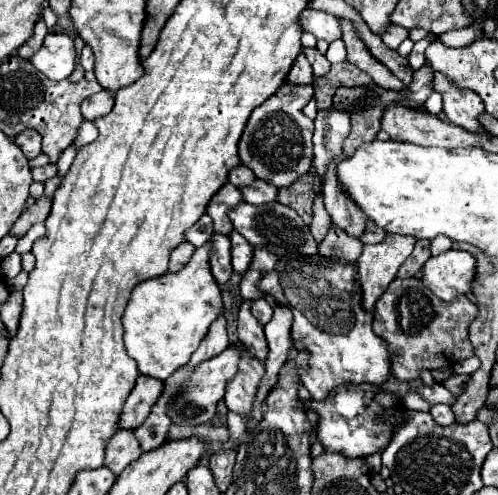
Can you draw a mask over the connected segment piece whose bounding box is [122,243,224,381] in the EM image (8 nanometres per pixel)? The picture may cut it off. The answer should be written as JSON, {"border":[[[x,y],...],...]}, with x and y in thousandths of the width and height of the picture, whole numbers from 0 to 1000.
{"border":[[[426,491],[398,499],[365,547],[285,568],[265,588],[245,640],[249,697],[257,717],[273,725],[285,758],[333,770],[357,741],[382,729],[382,717],[398,705],[422,657],[450,632],[446,588],[418,539],[422,503]]]}

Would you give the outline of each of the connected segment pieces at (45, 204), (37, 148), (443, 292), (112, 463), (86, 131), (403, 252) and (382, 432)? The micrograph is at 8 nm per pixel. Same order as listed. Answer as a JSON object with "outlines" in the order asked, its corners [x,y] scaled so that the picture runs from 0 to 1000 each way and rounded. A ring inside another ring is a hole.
{"outlines":[[[[80,398],[64,418],[48,422],[48,430],[36,438],[36,446],[28,451],[20,471],[28,471],[32,479],[44,479],[68,451],[92,446],[92,438],[100,430],[100,418],[104,418],[104,402],[100,398]]],[[[64,261],[44,265],[40,273],[28,277],[28,285],[44,297],[44,305],[48,305],[48,313],[56,321],[68,321],[68,317],[76,317],[84,309],[84,281],[80,281],[76,265],[64,265]]],[[[904,503],[851,531],[851,576],[888,608],[908,608],[920,596],[948,592],[956,564],[956,523],[940,507]]],[[[237,871],[213,903],[213,943],[221,943],[233,960],[241,960],[269,927],[285,919],[285,903],[265,879],[265,871]]],[[[169,244],[169,248],[165,248],[165,257],[161,257],[161,265],[157,265],[157,277],[149,281],[149,289],[145,289],[145,293],[165,297],[165,293],[185,289],[193,277],[197,277],[197,265],[193,265],[189,244]]],[[[775,475],[759,495],[731,495],[719,523],[719,568],[727,580],[731,628],[751,628],[755,608],[795,564],[803,535],[823,519],[835,483],[827,475]]],[[[755,790],[751,806],[711,846],[695,846],[691,838],[683,838],[671,826],[663,806],[667,802],[659,802],[655,810],[627,810],[627,822],[643,838],[635,883],[647,891],[651,907],[671,911],[671,915],[687,915],[695,923],[739,923],[747,915],[767,915],[783,891],[787,855],[795,855],[807,842],[807,834],[803,834],[807,826],[799,822],[799,806],[787,794]]]]}

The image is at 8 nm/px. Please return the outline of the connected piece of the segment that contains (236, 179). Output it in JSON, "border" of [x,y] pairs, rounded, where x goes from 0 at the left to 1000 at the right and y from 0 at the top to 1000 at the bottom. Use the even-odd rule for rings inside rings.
{"border":[[[478,333],[474,341],[466,341],[462,358],[458,358],[458,366],[470,378],[498,378],[498,370],[510,370],[510,362],[514,362],[514,354],[498,337],[490,337],[490,333]]]}

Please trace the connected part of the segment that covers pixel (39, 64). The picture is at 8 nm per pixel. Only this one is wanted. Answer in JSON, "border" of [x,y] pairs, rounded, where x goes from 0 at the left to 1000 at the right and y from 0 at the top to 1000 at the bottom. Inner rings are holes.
{"border":[[[96,67],[60,127],[104,164],[133,160],[153,135],[149,83],[133,67]]]}

